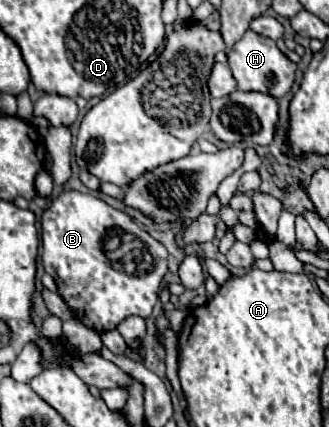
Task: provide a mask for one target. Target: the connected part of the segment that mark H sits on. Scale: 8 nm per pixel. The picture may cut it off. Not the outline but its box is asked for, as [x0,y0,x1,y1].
[226,30,296,98]

